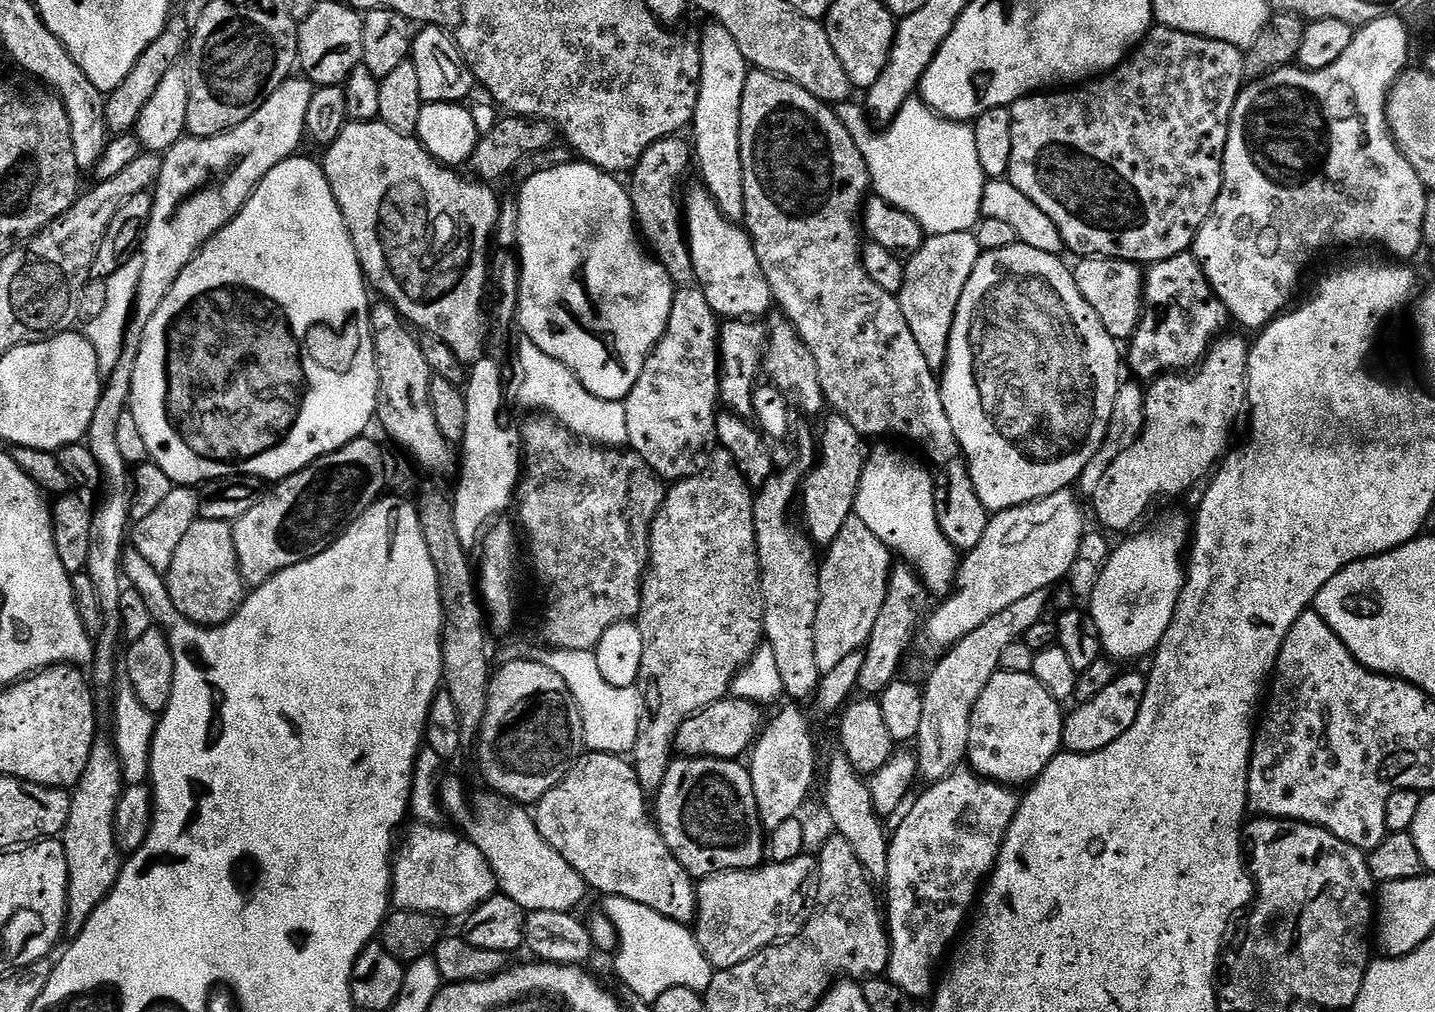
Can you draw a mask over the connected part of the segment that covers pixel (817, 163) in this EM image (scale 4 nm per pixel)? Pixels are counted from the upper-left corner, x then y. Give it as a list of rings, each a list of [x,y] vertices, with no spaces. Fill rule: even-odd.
[[[759,70],[749,71],[746,78],[746,90],[742,90],[742,118],[740,119],[740,149],[742,150],[742,174],[744,175],[744,218],[742,221],[743,227],[746,229],[749,236],[752,238],[752,245],[758,254],[758,262],[762,266],[762,274],[766,274],[766,282],[770,282],[770,290],[775,307],[788,319],[793,326],[798,330],[798,334],[802,338],[802,342],[810,350],[810,354],[814,354],[814,362],[818,362],[818,380],[821,383],[821,388],[824,391],[824,397],[827,400],[827,407],[833,413],[842,418],[846,418],[846,422],[850,422],[850,426],[854,426],[854,430],[858,430],[858,434],[865,438],[871,436],[901,436],[904,440],[909,440],[912,444],[917,444],[934,463],[939,466],[947,466],[949,462],[957,459],[961,455],[960,443],[956,441],[954,434],[954,426],[950,426],[950,418],[946,418],[946,410],[942,402],[942,394],[940,393],[940,380],[937,373],[930,370],[930,366],[926,362],[926,358],[922,355],[922,350],[918,350],[918,342],[914,342],[914,334],[910,334],[910,326],[906,326],[906,318],[902,318],[902,310],[900,309],[900,301],[895,295],[886,290],[882,290],[882,286],[877,286],[875,282],[868,277],[864,269],[864,263],[860,257],[862,247],[862,209],[865,200],[870,195],[872,188],[872,179],[868,173],[866,162],[862,158],[862,150],[858,150],[858,146],[854,142],[854,138],[850,138],[850,134],[846,130],[846,126],[842,126],[842,122],[836,117],[835,107],[829,106],[818,98],[814,98],[814,94],[810,94],[802,86],[798,86],[793,80],[786,80],[782,76],[776,76],[772,72],[761,72]]]

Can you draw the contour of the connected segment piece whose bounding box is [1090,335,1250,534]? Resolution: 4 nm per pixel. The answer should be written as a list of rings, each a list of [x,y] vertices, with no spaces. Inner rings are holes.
[[[1227,336],[1217,339],[1216,343],[1209,347],[1207,356],[1198,365],[1198,370],[1191,374],[1158,376],[1147,385],[1144,393],[1144,429],[1140,431],[1135,444],[1131,444],[1129,448],[1122,450],[1122,454],[1118,454],[1118,458],[1114,458],[1110,470],[1106,470],[1106,475],[1098,484],[1098,490],[1094,490],[1090,497],[1090,508],[1092,504],[1102,527],[1109,528],[1112,532],[1124,532],[1123,534],[1139,529],[1143,525],[1140,523],[1143,522],[1144,515],[1151,510],[1155,500],[1160,500],[1163,496],[1180,496],[1183,492],[1190,491],[1199,480],[1207,481],[1210,473],[1229,451],[1233,443],[1232,427],[1235,426],[1240,411],[1245,411],[1248,403],[1250,344],[1240,336]]]

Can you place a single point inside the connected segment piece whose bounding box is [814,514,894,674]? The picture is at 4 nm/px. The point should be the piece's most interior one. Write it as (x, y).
(858, 565)

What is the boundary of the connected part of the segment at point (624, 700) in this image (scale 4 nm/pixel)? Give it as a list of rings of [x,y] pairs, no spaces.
[[[552,650],[547,653],[546,663],[570,690],[578,710],[582,714],[584,747],[588,752],[609,752],[612,756],[623,757],[631,753],[634,742],[638,742],[638,722],[640,721],[639,687],[610,686],[602,669],[598,667],[595,651],[574,652]]]

